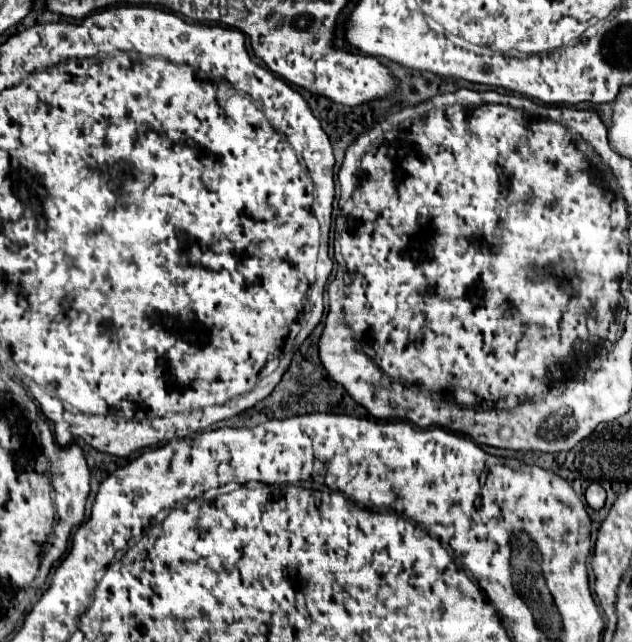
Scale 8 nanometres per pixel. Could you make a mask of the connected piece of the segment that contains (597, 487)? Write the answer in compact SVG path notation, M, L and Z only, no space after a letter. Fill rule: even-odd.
M593 482L593 484L587 488L587 492L585 492L585 500L587 500L587 504L589 504L593 510L603 508L603 504L605 504L605 488L603 488L599 482Z

